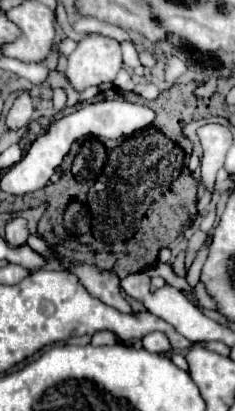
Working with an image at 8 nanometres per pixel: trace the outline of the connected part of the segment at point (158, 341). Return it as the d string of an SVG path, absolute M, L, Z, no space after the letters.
M151 332L143 338L143 348L149 350L149 352L169 352L171 350L171 344L167 340L167 336L163 336L163 332Z

